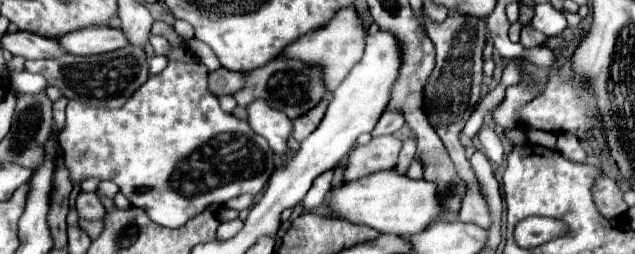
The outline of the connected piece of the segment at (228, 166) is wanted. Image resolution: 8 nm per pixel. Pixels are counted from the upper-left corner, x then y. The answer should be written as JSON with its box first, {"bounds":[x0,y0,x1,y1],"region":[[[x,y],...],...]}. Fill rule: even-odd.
{"bounds":[59,61,273,227],"region":[[[171,61],[163,73],[151,75],[121,109],[97,109],[69,99],[59,145],[73,185],[91,177],[113,181],[135,207],[141,207],[163,227],[181,227],[203,213],[205,207],[221,205],[243,193],[257,197],[273,173],[273,151],[267,141],[257,137],[249,123],[219,107],[219,99],[207,91],[207,67],[203,63]]]}

